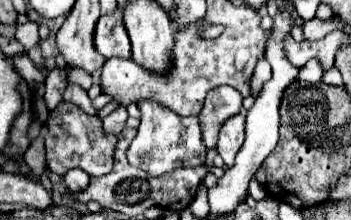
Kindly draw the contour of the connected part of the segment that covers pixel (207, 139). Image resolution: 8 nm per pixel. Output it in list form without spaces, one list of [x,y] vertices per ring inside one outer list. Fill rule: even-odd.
[[[224,85],[208,93],[204,109],[198,115],[202,139],[208,151],[216,147],[220,127],[226,123],[226,119],[240,113],[240,109],[242,109],[242,95],[232,87]]]

